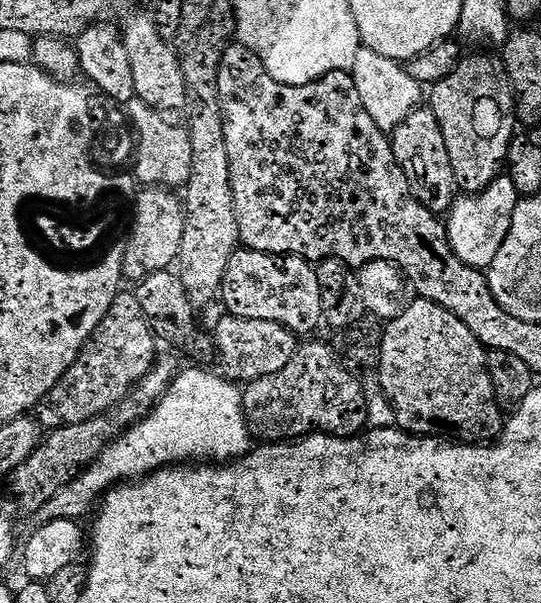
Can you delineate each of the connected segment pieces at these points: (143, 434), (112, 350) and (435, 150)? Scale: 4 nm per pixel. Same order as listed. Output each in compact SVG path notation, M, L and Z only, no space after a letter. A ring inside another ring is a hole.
M187 368L177 375L151 414L107 444L100 457L85 468L73 484L64 487L36 512L34 520L37 525L55 520L79 521L80 516L93 511L105 492L125 482L150 476L161 468L184 466L189 462L235 462L248 455L254 440L244 420L241 389L215 371Z
M117 295L106 318L102 318L102 322L80 352L80 357L35 409L34 419L41 429L78 426L80 422L90 422L106 414L114 406L118 406L122 398L131 394L136 384L146 378L148 371L156 363L157 337L148 324L148 319L144 317L135 295L124 295Z
M431 107L416 108L410 118L406 118L406 122L397 126L391 141L392 153L406 174L411 195L416 197L416 201L434 214L451 212L460 187L454 178L454 166L450 166L450 154L446 154L446 138L442 138L442 126L438 126L438 118Z

